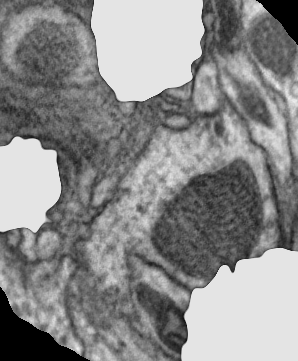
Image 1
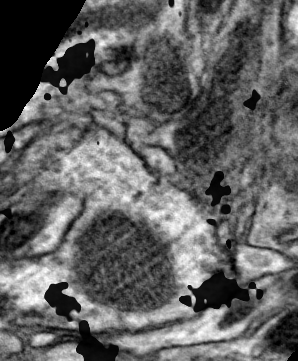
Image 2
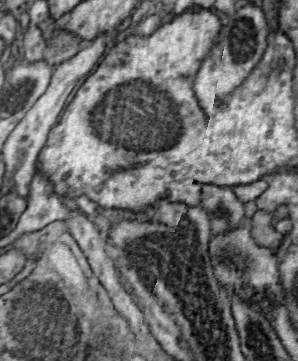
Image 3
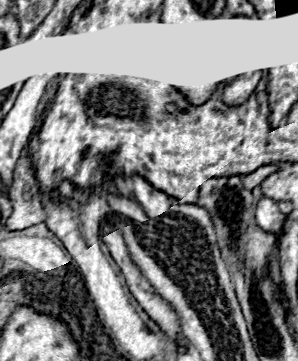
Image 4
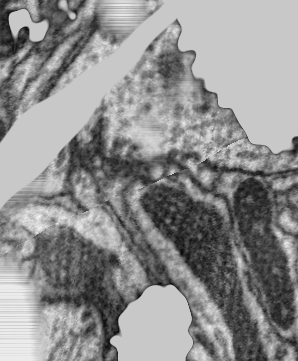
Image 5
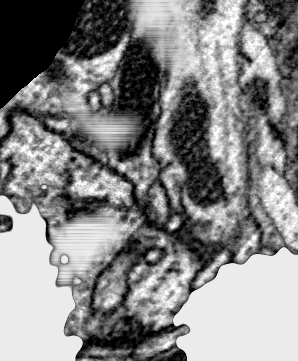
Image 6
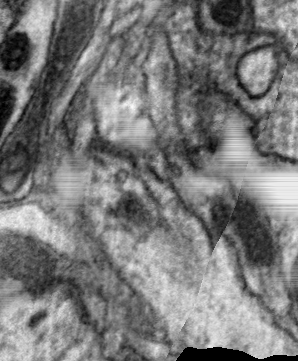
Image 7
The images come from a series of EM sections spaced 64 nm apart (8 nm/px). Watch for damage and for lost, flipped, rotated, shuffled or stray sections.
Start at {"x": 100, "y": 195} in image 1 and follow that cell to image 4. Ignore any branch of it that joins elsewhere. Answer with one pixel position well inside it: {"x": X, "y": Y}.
{"x": 153, "y": 203}

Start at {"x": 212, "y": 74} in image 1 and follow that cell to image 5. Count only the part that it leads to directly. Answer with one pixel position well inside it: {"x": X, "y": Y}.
{"x": 59, "y": 165}

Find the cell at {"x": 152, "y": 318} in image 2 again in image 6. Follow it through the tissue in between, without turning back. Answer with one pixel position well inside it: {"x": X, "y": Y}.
{"x": 40, "y": 174}

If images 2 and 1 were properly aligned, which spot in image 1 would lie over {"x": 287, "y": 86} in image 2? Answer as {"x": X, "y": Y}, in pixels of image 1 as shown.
{"x": 32, "y": 61}

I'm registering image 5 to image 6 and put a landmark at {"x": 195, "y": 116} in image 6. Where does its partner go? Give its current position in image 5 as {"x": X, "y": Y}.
{"x": 204, "y": 254}

